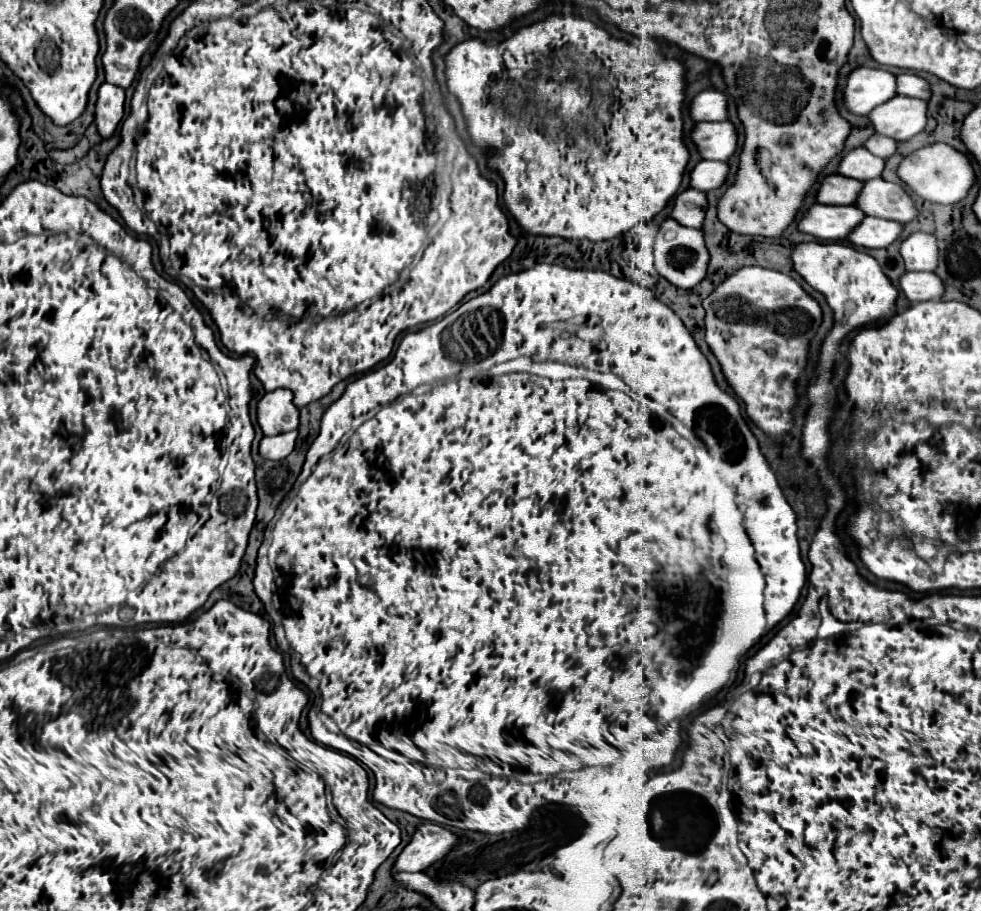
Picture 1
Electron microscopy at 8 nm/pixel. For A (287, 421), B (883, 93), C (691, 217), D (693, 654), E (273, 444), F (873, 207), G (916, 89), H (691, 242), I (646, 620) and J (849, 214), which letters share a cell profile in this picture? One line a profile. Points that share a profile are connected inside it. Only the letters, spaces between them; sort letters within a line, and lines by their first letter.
A
B
C
D I
E
F
G
H
J

